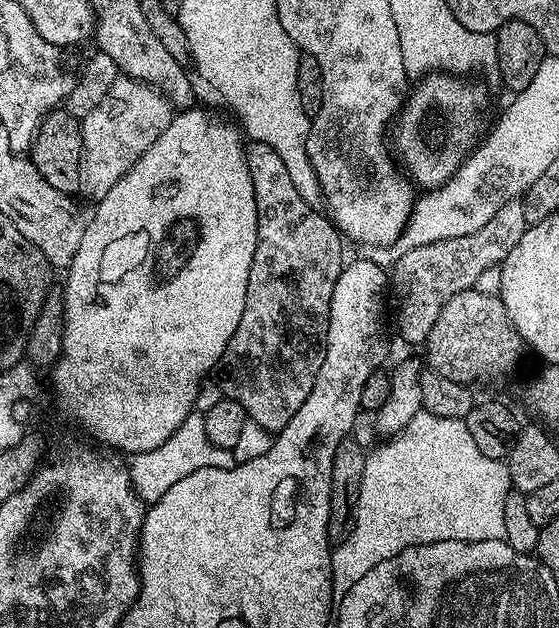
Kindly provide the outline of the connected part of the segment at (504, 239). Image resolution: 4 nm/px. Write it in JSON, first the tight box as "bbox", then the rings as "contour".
{"bbox":[390,201,529,344],"contour":[[[513,201],[498,209],[498,213],[473,235],[401,250],[400,260],[393,265],[392,271],[390,267],[390,287],[396,290],[396,311],[400,314],[400,331],[405,341],[423,344],[446,301],[475,288],[487,267],[495,268],[503,263],[529,226],[522,205]]]}

